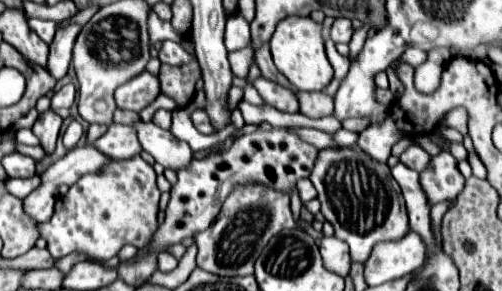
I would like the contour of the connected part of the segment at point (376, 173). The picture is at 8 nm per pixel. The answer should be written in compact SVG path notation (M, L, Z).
M359 147L321 149L309 179L319 193L317 199L321 201L321 213L335 227L335 237L349 245L353 261L365 263L375 243L401 239L409 233L411 227L407 219L405 199L399 185L391 177L389 167L371 159L369 155L363 155Z

